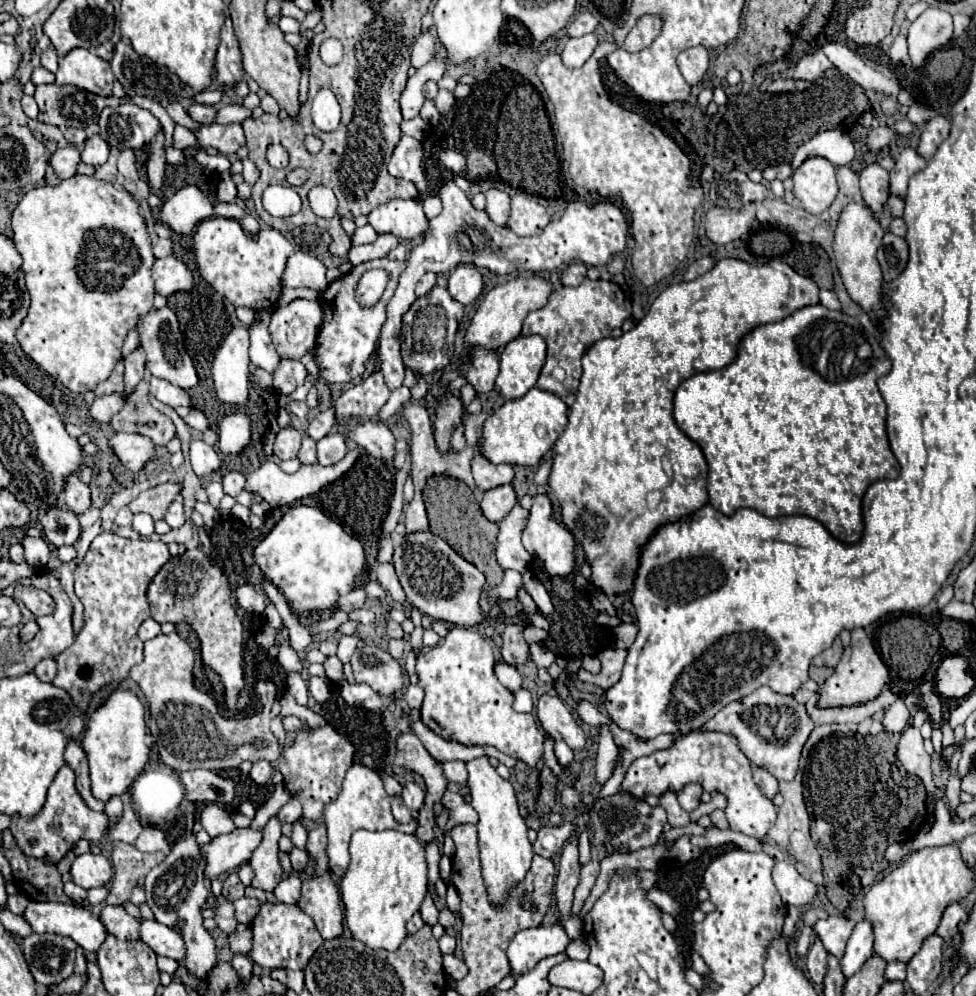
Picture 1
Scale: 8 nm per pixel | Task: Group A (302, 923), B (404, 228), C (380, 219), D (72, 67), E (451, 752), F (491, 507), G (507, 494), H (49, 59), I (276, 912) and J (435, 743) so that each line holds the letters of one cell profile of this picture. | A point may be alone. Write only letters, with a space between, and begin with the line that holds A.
A I
B C
D
E J
F G
H

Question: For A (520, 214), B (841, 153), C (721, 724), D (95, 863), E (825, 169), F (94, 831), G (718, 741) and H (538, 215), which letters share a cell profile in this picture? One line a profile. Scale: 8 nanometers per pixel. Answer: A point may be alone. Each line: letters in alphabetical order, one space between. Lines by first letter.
A H
B
C
D
E
F
G

